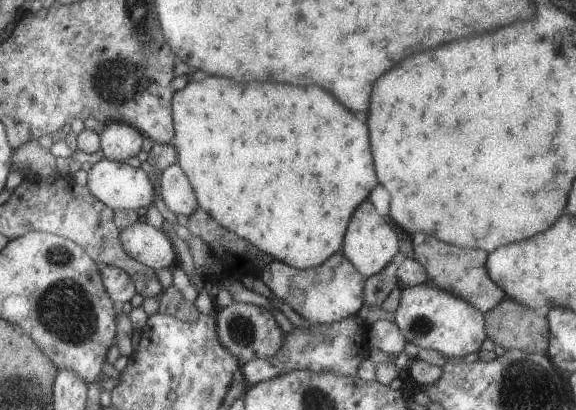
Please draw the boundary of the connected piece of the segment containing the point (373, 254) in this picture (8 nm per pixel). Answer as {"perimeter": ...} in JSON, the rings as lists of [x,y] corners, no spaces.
{"perimeter":[[[368,199],[364,200],[352,214],[347,227],[342,253],[352,262],[352,265],[366,278],[382,271],[394,257],[399,257],[398,233],[390,225],[389,219],[381,216],[375,205]]]}

